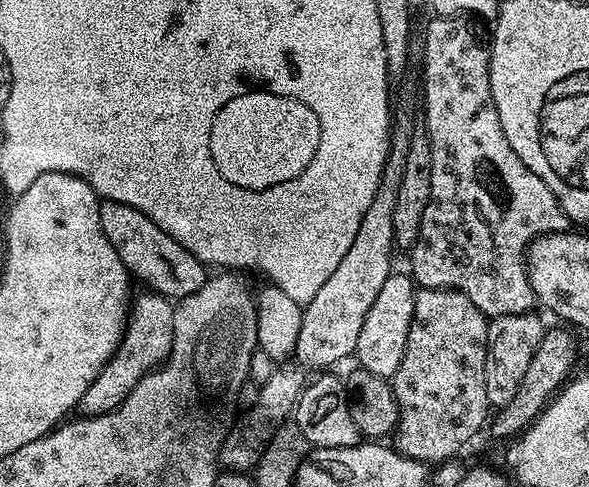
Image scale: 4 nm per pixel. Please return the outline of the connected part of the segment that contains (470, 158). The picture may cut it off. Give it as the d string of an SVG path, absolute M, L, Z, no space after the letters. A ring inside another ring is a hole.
M435 16L432 19L432 22L427 26L427 44L423 48L423 98L427 101L425 133L428 140L431 141L431 195L429 196L429 208L425 208L425 216L421 220L419 238L415 241L409 254L411 257L409 270L414 281L420 287L432 290L460 290L465 296L469 296L469 300L473 300L473 304L477 304L479 311L486 314L488 319L497 316L509 316L510 314L525 314L537 302L533 288L529 284L525 265L527 247L541 234L566 231L569 226L569 219L566 212L560 208L557 196L545 184L545 180L541 180L541 176L534 174L521 160L521 156L517 156L517 152L513 152L513 148L501 128L499 113L491 95L491 56L488 47L484 43L482 46L471 35L471 30L462 22L464 21L462 17Z

